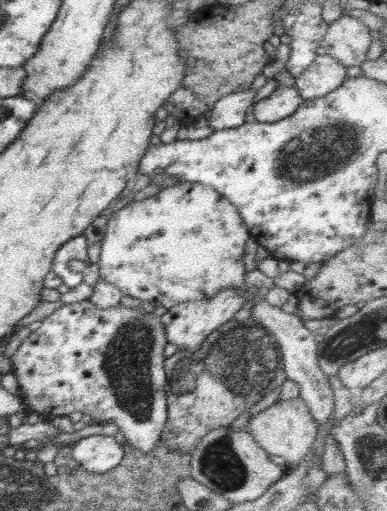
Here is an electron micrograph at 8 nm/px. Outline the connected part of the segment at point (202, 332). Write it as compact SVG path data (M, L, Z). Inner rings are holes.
M222 289L215 294L213 298L198 302L185 302L177 304L174 308L169 308L160 322L165 328L165 338L167 343L175 344L178 350L183 349L186 352L195 352L201 348L201 344L209 334L215 332L217 328L234 319L235 314L244 308L246 303L245 293L232 289Z

